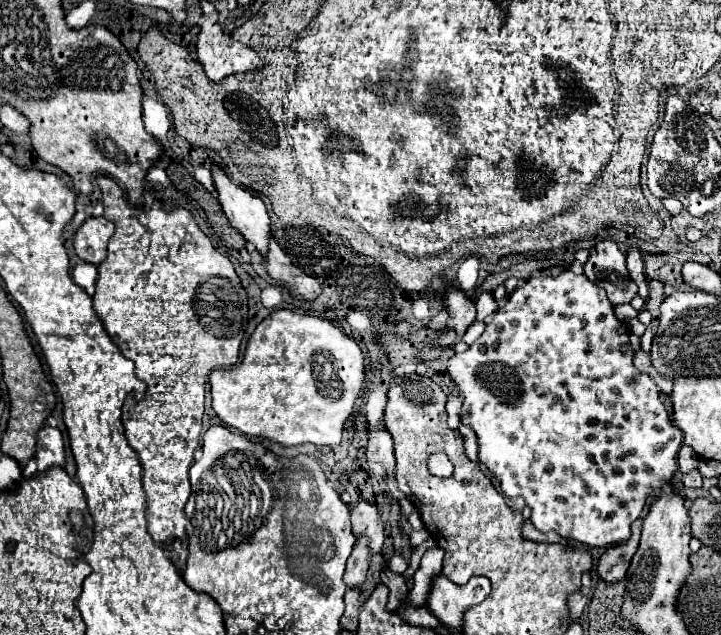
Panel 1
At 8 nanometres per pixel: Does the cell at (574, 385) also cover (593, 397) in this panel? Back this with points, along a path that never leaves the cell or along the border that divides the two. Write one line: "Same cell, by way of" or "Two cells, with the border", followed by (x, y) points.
Same cell, by way of (587, 396)

